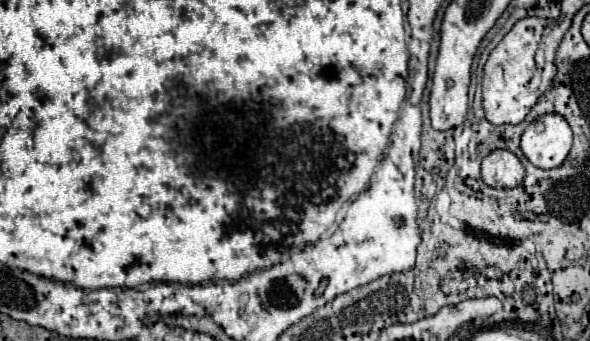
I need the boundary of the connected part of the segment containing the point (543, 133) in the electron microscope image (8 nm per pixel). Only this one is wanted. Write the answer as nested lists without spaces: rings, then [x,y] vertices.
[[[542,115],[522,133],[522,151],[540,169],[554,169],[564,163],[572,147],[572,131],[562,115]]]

